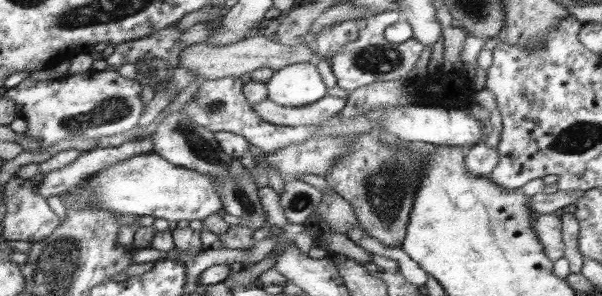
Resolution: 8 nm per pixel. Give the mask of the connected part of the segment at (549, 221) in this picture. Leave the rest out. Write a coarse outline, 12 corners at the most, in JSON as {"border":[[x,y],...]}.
{"border":[[536,216],[532,226],[550,258],[565,256],[561,219]]}

